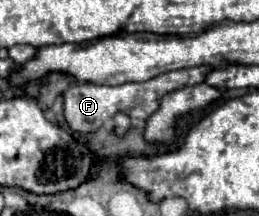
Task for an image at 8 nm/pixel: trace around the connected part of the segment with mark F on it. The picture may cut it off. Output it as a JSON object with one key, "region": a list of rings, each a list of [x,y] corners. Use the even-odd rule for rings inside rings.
{"region":[[[194,66],[194,68],[184,68],[184,70],[174,70],[160,74],[156,78],[150,78],[146,82],[124,82],[118,86],[106,86],[106,84],[78,84],[70,86],[64,92],[64,116],[74,132],[94,132],[98,130],[108,118],[112,118],[116,112],[126,112],[130,116],[136,116],[140,120],[150,118],[158,106],[160,98],[172,90],[180,90],[184,86],[196,86],[202,84],[208,76],[212,66]]]}

